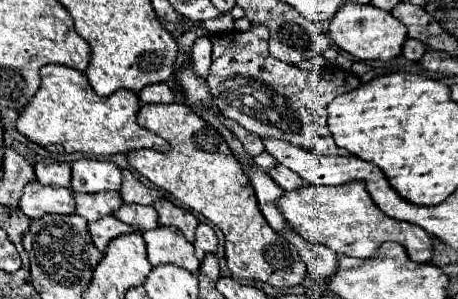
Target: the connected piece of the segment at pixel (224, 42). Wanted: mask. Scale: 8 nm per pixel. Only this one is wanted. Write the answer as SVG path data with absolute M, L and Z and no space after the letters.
M252 24L248 32L214 34L212 38L212 66L208 72L208 86L220 112L238 122L248 132L264 138L286 140L314 154L350 154L338 148L326 124L326 106L340 92L360 86L360 80L340 70L338 78L320 70L302 70L288 66L268 52L268 30Z

